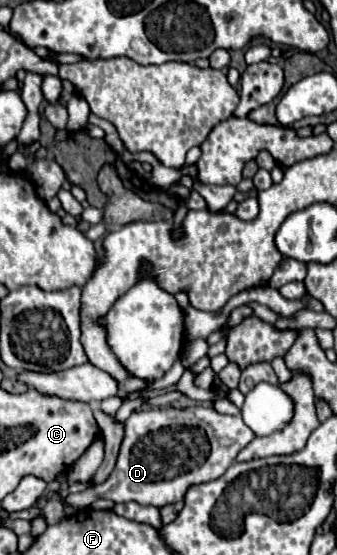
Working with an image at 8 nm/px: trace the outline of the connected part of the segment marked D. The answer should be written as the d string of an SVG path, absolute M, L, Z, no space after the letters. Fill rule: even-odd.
M187 407L187 409L159 409L159 411L135 411L125 421L125 439L121 443L119 459L113 473L105 483L95 485L81 493L71 493L69 503L77 509L89 507L95 499L109 499L113 503L135 501L139 505L165 507L185 499L185 493L191 485L207 483L221 477L227 467L235 461L239 451L251 443L257 435L243 423L241 415L221 415L215 409L207 407Z

